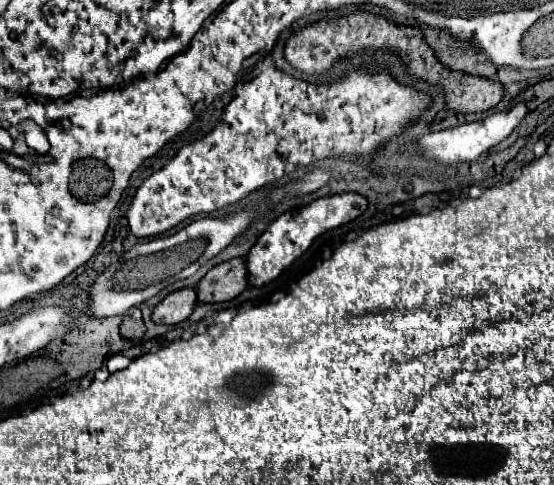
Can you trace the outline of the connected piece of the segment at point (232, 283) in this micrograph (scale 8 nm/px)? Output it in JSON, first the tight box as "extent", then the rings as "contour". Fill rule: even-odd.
{"extent":[197,256,249,304],"contour":[[[241,256],[211,268],[197,286],[199,302],[213,304],[237,298],[249,286],[249,270],[245,260],[247,258]]]}

